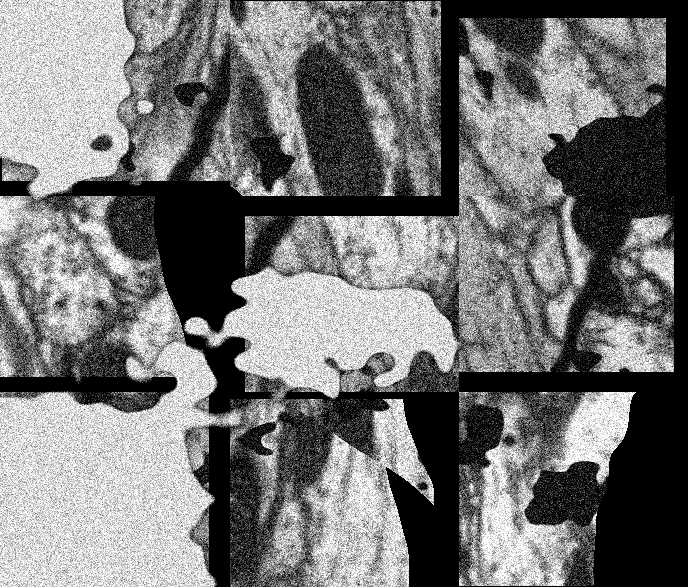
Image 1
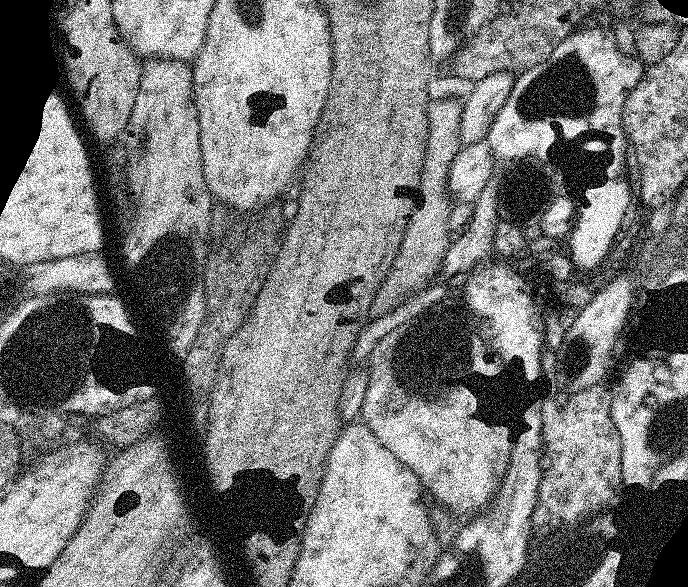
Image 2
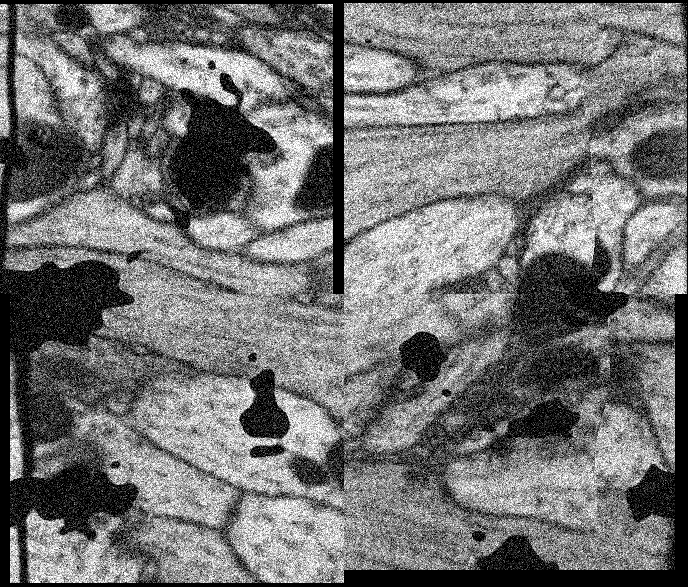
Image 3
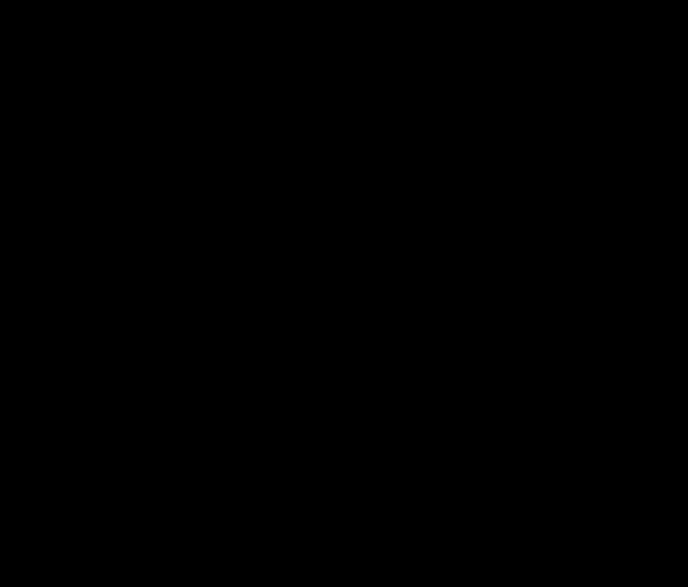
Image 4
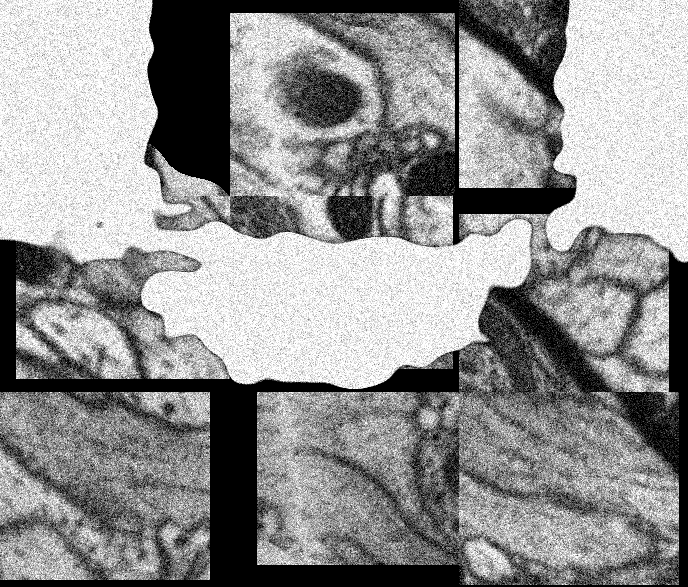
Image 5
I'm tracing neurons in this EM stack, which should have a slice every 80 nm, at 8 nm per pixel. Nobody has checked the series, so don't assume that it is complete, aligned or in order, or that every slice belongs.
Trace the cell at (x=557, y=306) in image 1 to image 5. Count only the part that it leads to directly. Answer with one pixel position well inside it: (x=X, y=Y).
(x=494, y=565)

